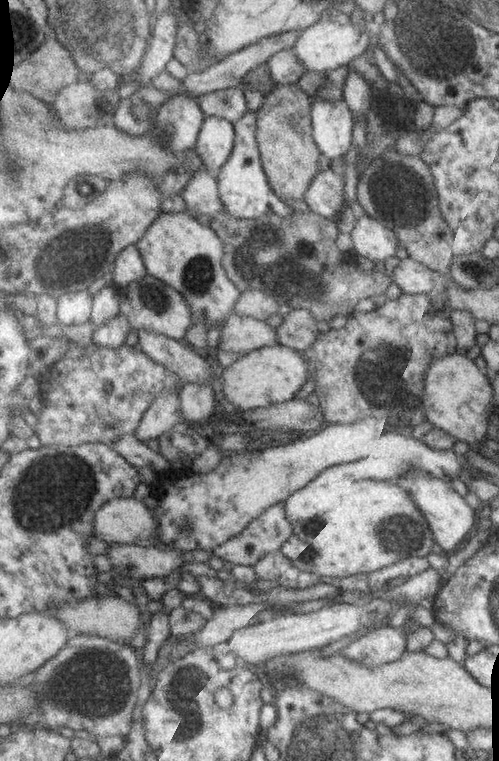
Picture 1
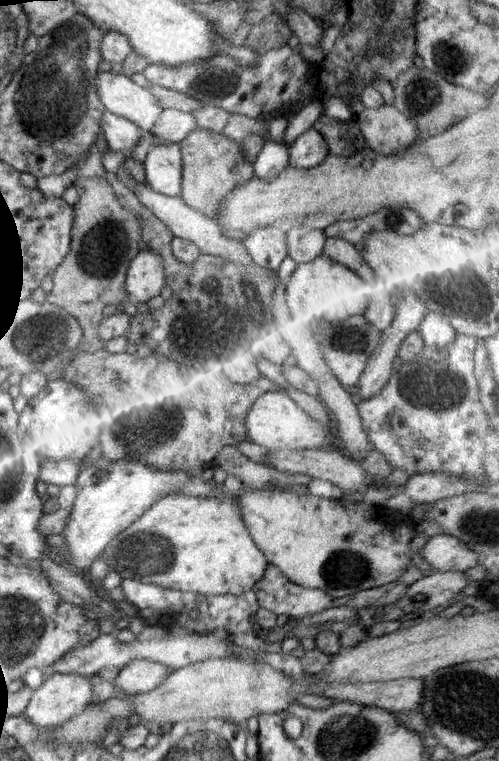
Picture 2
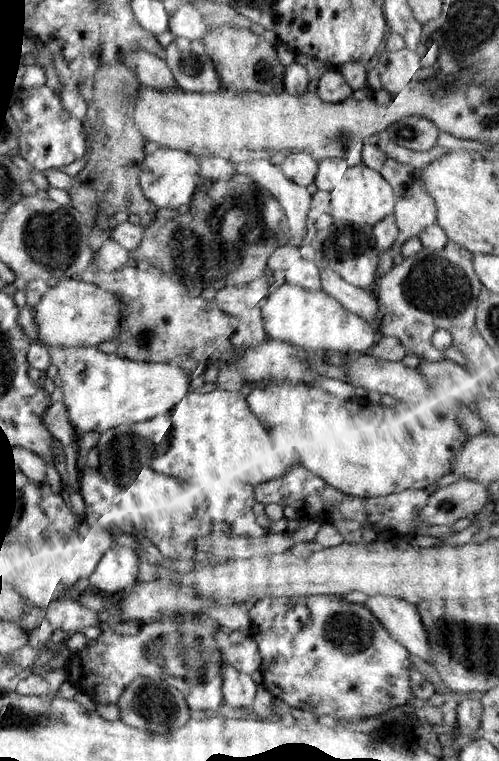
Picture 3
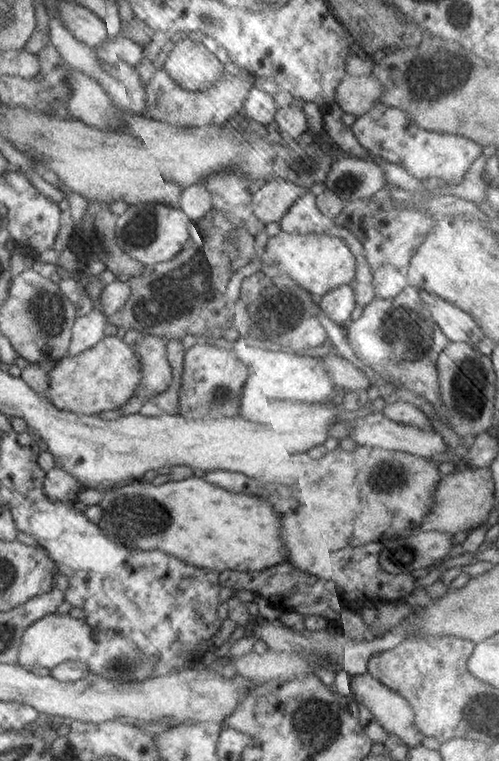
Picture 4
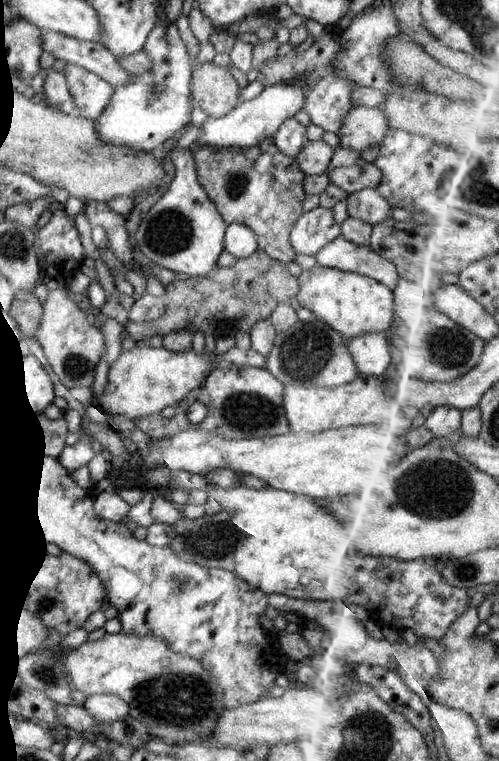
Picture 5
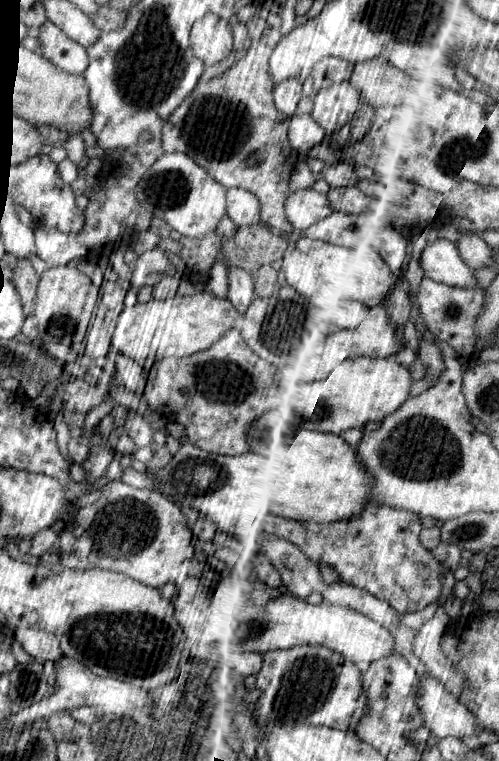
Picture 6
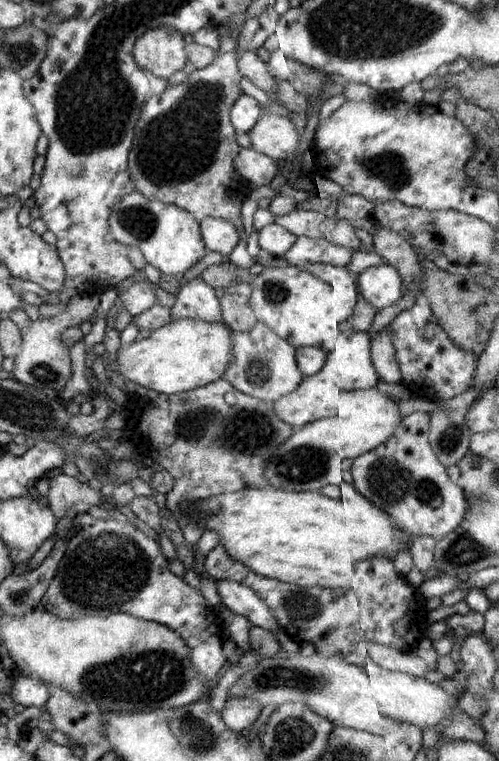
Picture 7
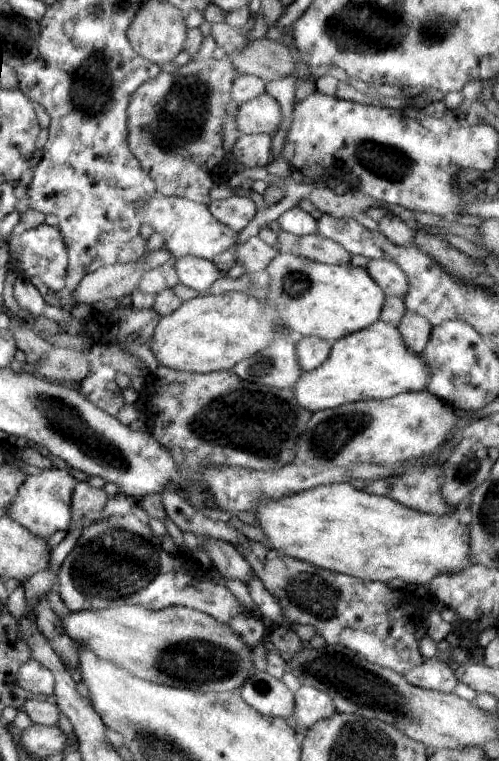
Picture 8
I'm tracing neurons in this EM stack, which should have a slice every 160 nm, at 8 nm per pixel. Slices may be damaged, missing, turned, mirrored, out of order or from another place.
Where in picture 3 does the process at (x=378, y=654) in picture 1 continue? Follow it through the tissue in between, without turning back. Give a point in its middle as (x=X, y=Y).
(x=121, y=567)

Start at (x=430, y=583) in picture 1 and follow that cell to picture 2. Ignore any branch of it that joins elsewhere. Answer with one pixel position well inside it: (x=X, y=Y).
(x=70, y=584)

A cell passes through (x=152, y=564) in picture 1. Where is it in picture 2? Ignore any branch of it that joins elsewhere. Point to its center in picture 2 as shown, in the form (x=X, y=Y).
(x=438, y=589)

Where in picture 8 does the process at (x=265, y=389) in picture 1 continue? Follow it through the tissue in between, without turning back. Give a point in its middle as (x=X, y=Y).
(x=376, y=364)

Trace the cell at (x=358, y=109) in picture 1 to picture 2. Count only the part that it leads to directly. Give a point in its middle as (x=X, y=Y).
(x=121, y=133)

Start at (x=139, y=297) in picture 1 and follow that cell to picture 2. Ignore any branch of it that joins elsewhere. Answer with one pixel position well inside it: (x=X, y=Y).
(x=345, y=348)

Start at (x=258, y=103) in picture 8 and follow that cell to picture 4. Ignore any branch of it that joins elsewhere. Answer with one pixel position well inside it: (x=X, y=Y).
(x=356, y=94)

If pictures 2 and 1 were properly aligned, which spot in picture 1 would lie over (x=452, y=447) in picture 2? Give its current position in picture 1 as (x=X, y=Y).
(x=87, y=399)

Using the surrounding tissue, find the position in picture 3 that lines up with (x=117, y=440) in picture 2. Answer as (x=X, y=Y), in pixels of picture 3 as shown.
(x=105, y=348)

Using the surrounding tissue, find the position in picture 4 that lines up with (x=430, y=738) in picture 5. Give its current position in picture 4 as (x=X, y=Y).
(x=364, y=704)

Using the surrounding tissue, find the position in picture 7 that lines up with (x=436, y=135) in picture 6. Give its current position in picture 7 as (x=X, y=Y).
(x=389, y=150)

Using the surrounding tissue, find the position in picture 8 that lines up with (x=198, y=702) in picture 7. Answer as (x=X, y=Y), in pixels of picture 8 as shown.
(x=212, y=691)

